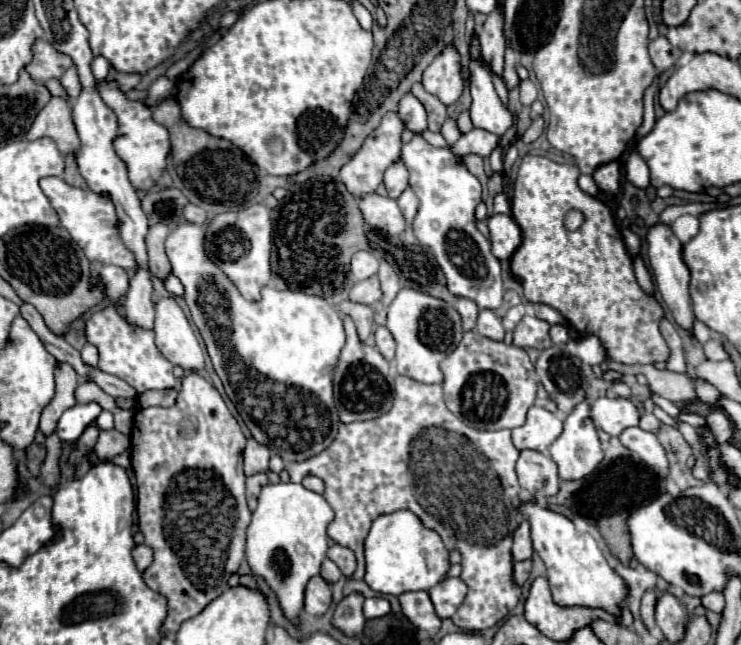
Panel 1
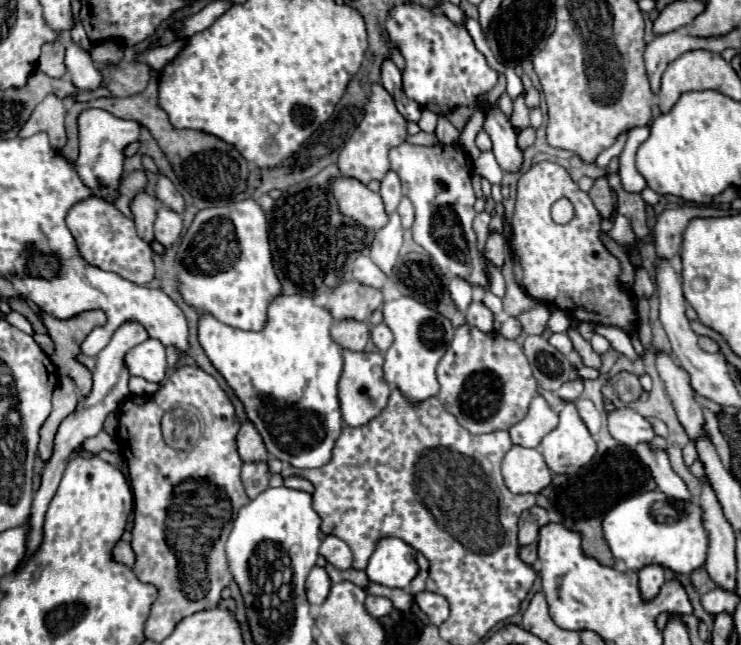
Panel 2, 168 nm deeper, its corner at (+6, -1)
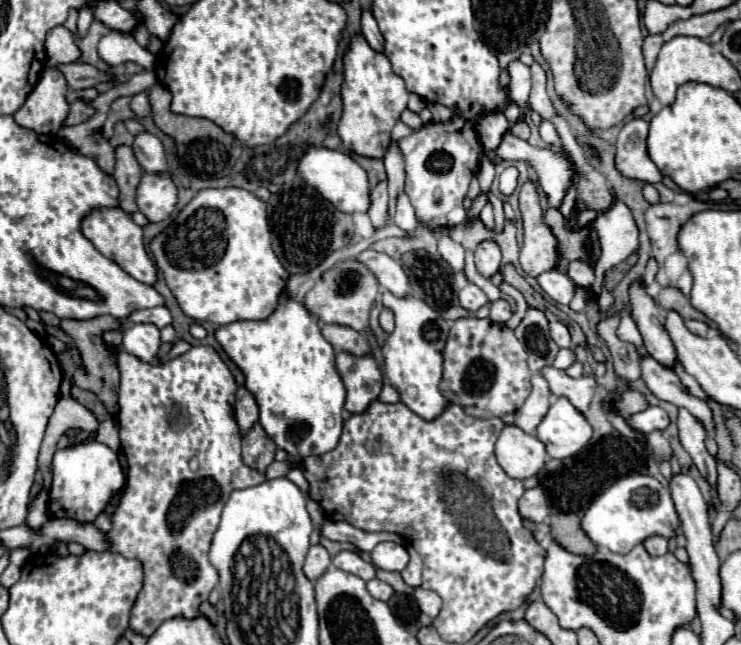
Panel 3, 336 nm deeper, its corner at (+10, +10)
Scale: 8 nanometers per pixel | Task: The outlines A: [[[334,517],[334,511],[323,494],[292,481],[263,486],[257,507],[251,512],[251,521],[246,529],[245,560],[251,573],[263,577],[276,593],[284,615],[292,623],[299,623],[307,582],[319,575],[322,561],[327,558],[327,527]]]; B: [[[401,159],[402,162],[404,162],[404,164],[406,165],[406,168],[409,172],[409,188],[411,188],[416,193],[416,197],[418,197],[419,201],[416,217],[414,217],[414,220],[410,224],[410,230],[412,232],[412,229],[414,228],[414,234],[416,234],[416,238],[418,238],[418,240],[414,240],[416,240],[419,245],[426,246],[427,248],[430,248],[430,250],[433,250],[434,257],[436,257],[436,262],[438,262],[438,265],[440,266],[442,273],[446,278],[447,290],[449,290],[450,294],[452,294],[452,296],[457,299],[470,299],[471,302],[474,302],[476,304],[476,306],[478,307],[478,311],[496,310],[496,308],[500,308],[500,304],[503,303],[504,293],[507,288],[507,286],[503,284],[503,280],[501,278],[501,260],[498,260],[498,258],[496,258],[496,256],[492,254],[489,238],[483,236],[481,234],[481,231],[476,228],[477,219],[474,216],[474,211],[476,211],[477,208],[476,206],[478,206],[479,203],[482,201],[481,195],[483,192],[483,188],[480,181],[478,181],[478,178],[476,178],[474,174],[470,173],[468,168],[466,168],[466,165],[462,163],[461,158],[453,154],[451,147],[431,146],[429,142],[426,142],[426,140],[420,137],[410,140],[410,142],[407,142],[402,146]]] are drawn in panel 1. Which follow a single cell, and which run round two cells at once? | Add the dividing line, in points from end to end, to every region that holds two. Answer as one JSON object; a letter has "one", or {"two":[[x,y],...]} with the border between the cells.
{"A":"one","B":"one"}

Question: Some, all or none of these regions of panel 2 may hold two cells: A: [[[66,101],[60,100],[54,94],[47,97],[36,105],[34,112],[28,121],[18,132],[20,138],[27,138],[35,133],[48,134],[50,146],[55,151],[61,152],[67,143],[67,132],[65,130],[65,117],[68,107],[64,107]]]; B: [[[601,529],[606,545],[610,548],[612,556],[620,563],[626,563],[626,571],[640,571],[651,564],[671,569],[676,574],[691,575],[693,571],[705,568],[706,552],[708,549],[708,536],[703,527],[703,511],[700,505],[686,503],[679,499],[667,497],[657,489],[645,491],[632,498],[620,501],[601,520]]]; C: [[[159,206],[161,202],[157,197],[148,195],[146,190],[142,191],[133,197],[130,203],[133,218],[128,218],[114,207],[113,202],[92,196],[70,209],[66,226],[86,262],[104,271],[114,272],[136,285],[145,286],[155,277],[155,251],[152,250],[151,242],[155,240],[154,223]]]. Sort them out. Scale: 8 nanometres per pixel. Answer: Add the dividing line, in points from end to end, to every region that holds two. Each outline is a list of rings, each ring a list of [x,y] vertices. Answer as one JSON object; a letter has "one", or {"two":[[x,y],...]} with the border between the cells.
{"A":"one","B":"one","C":{"two":[[133,218],[136,233],[150,244]]}}

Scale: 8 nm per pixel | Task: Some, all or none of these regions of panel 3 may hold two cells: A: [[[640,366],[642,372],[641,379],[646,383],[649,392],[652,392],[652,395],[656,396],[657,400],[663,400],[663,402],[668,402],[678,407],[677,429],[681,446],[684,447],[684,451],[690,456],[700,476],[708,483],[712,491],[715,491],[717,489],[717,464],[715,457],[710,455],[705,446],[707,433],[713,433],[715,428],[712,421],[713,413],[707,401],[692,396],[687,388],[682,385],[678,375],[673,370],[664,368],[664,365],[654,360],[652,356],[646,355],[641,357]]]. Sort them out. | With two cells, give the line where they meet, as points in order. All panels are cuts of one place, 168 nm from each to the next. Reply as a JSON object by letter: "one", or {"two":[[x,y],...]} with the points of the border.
{"A":{"two":[[679,409],[681,407],[687,409],[703,426],[706,433]]}}

